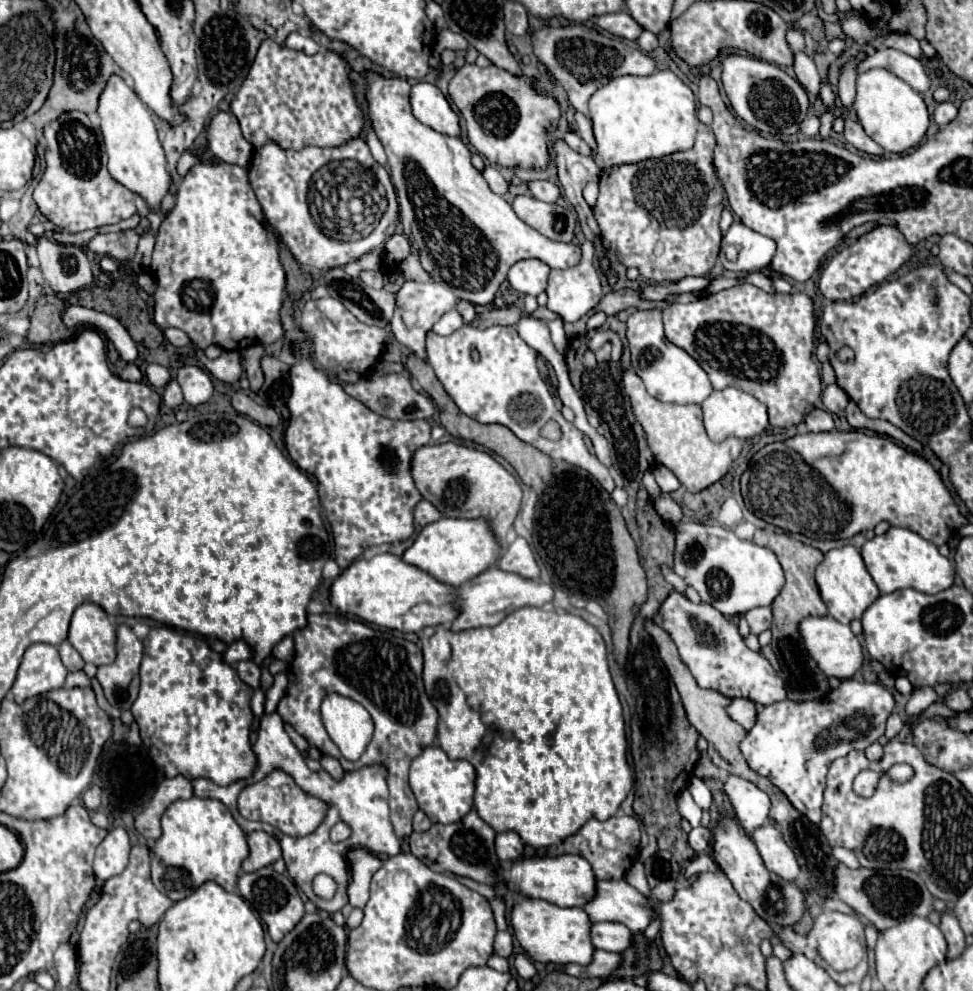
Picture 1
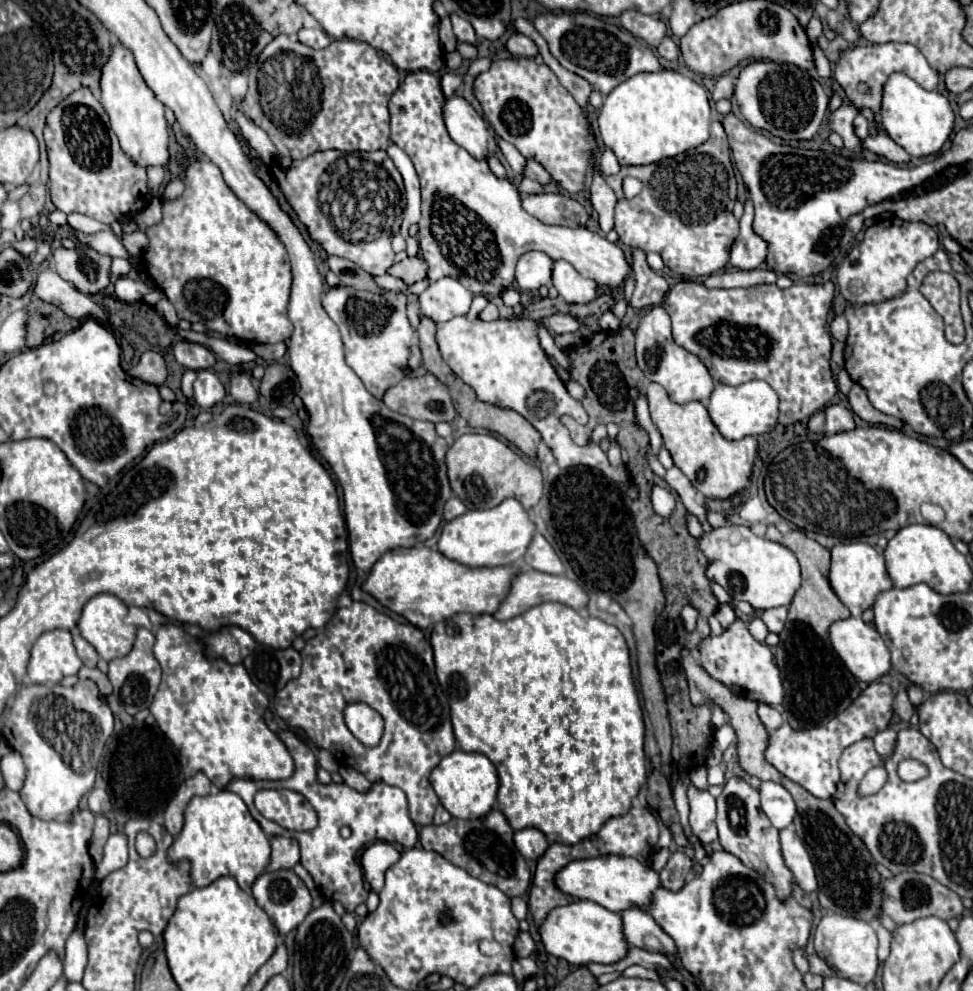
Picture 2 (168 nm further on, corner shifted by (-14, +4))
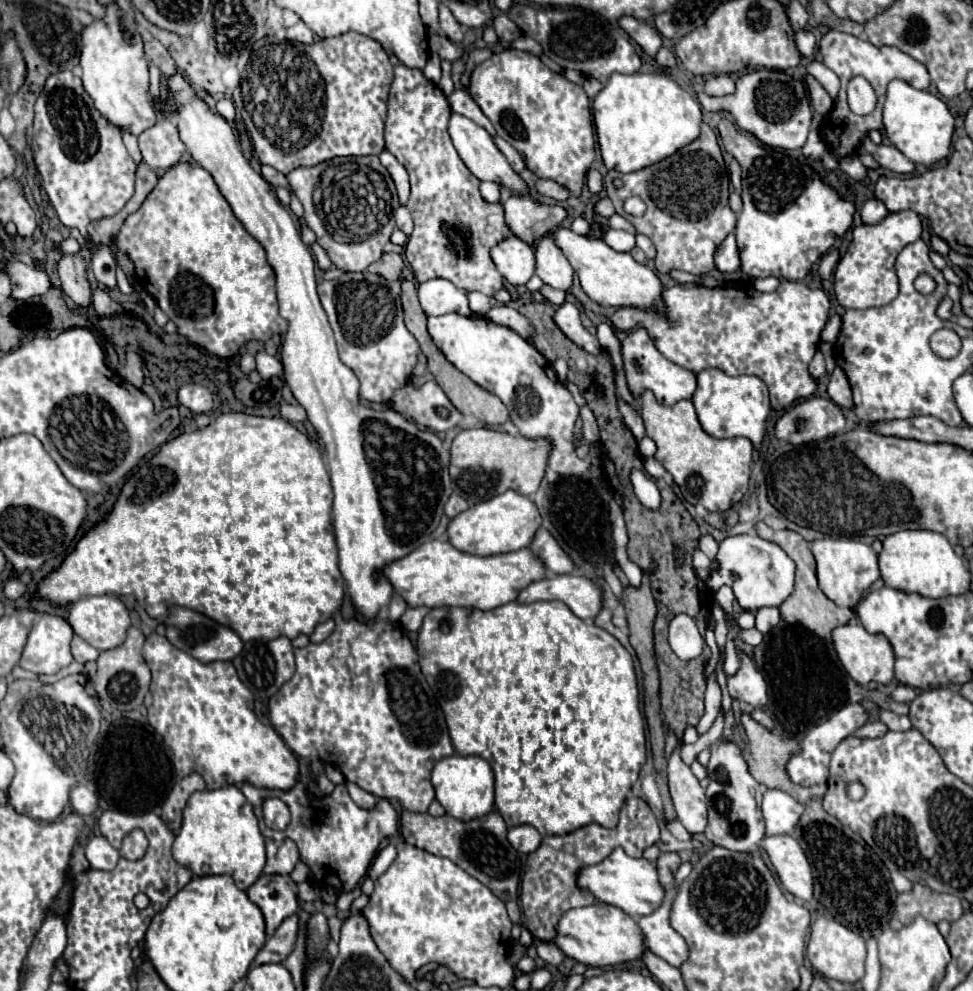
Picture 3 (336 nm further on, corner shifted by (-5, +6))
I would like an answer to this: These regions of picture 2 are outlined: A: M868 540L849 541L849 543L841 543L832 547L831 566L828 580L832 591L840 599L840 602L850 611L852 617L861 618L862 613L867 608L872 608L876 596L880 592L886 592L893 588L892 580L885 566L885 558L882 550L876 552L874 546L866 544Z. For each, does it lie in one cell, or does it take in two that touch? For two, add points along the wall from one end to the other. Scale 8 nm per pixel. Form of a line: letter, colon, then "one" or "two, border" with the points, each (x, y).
A: one

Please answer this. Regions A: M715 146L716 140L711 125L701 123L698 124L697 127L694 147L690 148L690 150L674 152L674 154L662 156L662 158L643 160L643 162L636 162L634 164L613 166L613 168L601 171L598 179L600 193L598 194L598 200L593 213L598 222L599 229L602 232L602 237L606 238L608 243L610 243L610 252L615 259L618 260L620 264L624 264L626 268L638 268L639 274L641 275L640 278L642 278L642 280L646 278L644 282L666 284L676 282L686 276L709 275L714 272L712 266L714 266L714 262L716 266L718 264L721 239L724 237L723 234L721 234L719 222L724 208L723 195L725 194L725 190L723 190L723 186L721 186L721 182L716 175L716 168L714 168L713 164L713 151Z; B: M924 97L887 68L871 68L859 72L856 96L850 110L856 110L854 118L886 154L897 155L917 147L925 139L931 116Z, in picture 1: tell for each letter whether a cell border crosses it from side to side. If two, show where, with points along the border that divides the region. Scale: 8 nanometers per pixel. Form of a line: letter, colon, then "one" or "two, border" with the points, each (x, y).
A: one
B: one

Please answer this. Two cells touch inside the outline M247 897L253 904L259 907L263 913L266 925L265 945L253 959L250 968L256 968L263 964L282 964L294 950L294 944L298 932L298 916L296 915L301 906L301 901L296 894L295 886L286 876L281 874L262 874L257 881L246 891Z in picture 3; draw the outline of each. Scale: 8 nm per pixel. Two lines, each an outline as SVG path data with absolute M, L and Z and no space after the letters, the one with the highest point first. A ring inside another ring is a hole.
M262 874L246 893L263 913L267 938L273 936L283 920L296 915L301 906L295 886L288 877L281 874Z
M293 915L278 926L271 938L267 938L265 945L253 959L250 968L263 964L282 964L294 950L298 932L298 916Z

